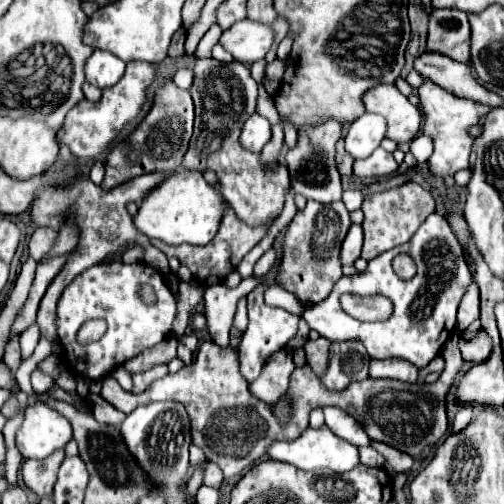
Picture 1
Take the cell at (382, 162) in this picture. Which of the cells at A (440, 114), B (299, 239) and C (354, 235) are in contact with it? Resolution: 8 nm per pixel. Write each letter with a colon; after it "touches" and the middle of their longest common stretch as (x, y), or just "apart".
A: apart
B: apart
C: apart

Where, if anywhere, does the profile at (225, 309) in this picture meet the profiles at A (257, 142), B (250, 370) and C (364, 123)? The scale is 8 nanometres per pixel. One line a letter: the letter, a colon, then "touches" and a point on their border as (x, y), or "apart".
A: apart
B: touches (252, 290)
C: apart

